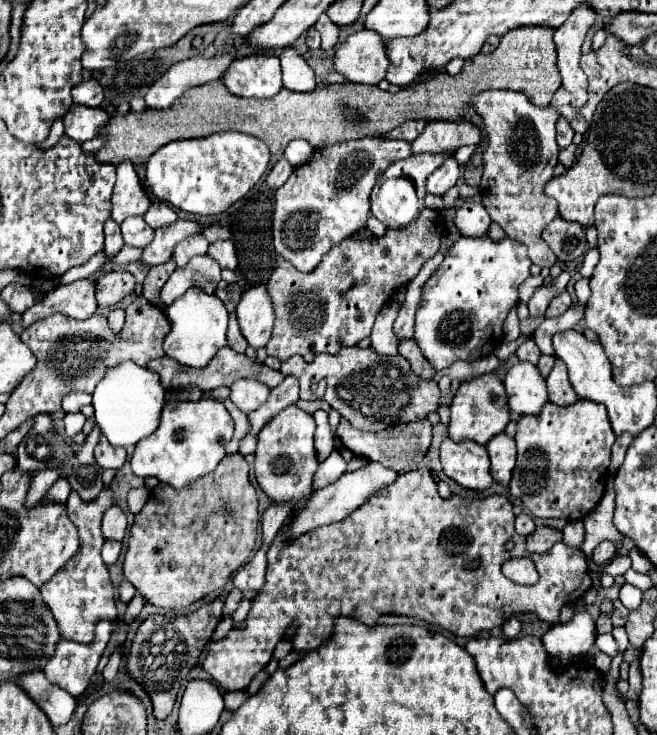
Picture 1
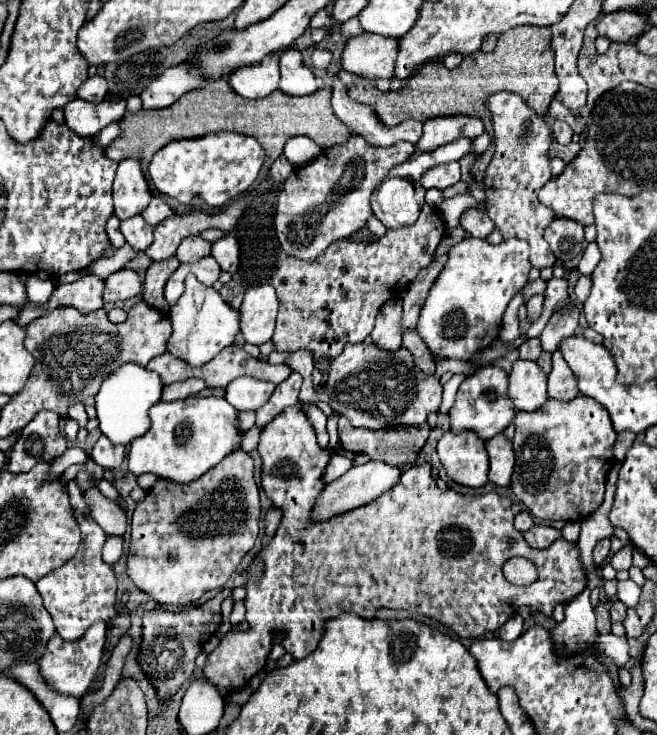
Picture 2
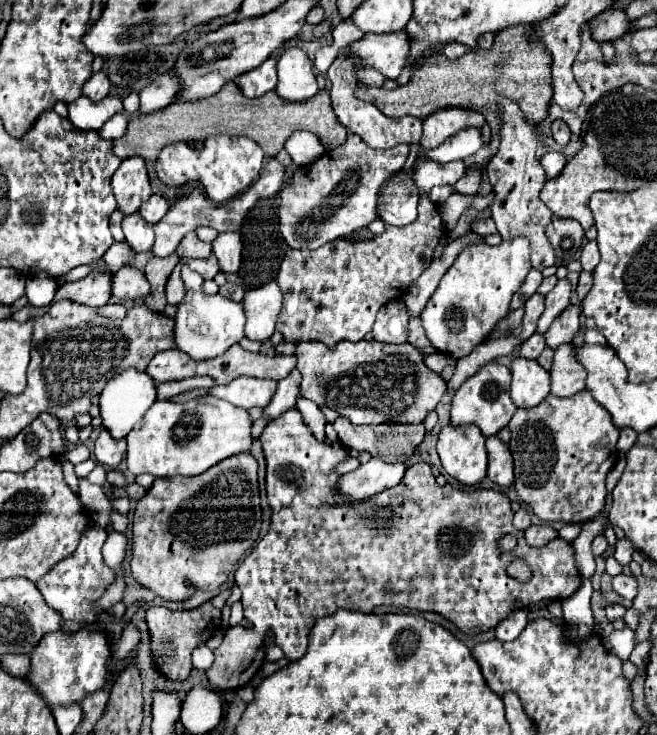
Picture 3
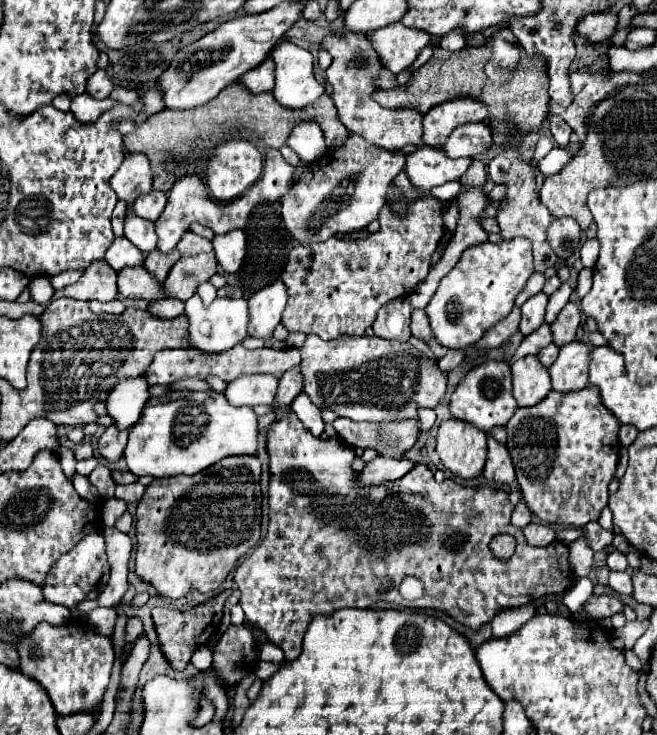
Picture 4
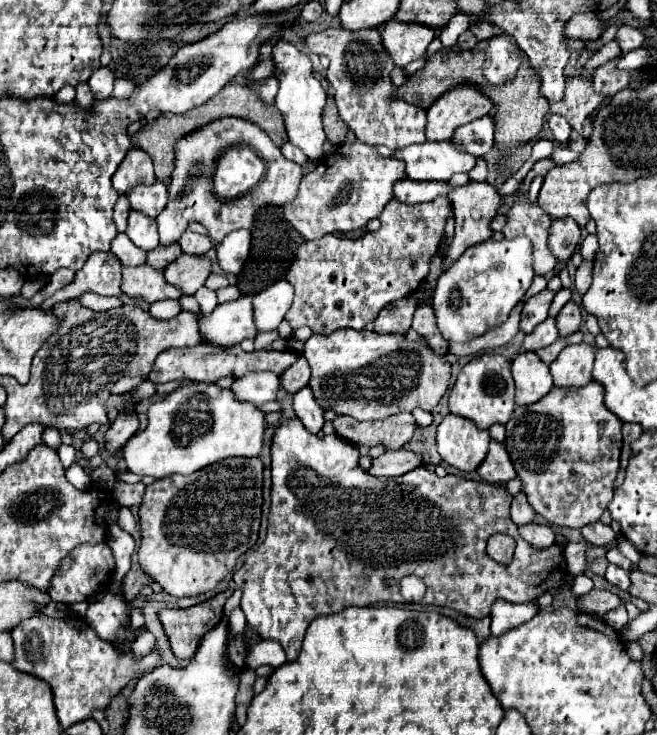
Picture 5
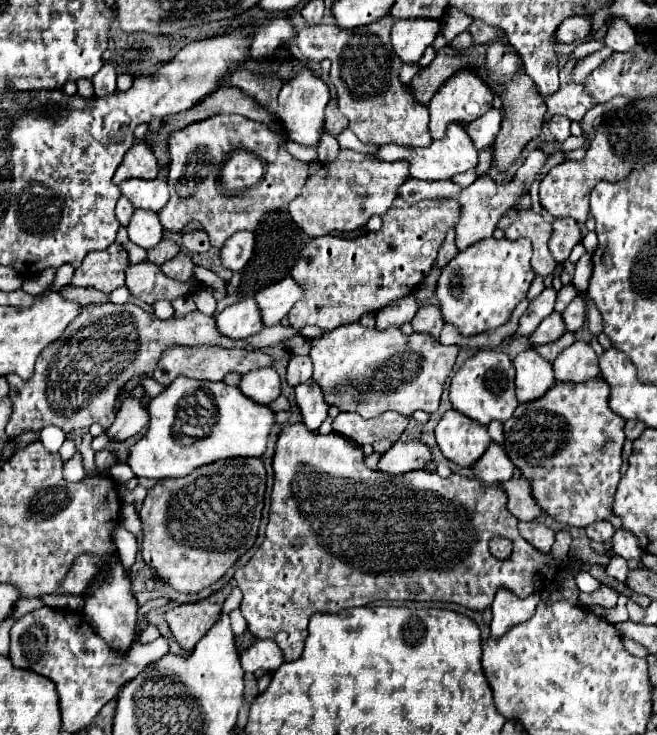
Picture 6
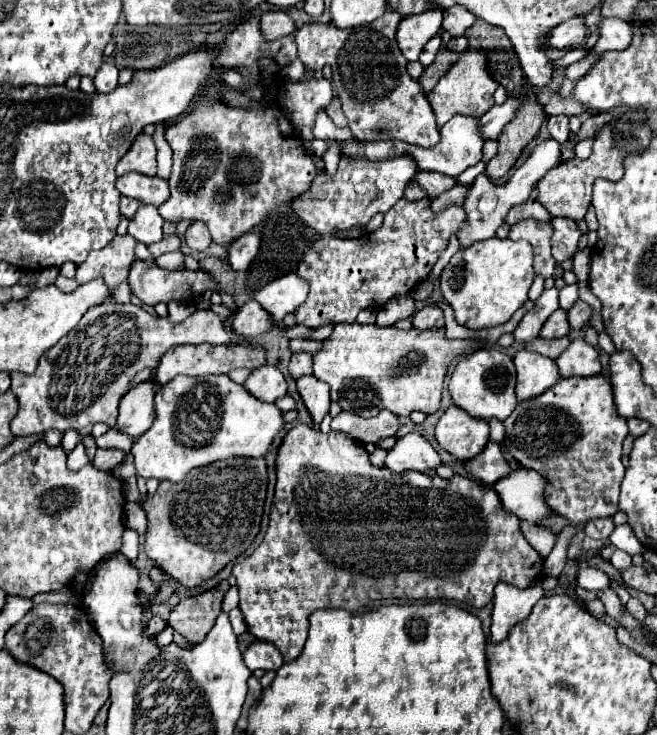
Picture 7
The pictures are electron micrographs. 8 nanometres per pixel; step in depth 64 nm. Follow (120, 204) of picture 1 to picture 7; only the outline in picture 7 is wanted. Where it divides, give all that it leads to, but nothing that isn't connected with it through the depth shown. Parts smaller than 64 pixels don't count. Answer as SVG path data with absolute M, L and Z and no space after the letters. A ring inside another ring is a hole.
M140 134L132 148L122 156L122 160L116 166L116 176L124 176L128 172L140 172L146 176L156 176L156 146L152 136Z

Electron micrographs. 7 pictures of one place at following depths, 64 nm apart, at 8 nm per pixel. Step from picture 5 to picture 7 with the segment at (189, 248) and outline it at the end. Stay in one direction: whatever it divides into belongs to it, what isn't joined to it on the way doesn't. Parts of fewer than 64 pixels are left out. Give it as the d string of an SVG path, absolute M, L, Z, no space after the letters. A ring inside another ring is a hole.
M194 222L194 224L186 230L184 240L186 240L188 248L198 250L198 252L206 250L206 248L210 246L210 242L212 242L212 240L210 240L210 232L208 232L208 228L206 228L202 222Z

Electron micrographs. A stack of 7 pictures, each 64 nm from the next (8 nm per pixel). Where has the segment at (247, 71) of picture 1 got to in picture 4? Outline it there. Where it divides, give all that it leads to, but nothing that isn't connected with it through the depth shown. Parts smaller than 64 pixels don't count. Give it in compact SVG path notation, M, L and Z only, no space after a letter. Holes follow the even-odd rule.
M268 56L258 68L246 72L240 76L240 82L252 92L252 94L262 94L270 92L274 88L274 60Z

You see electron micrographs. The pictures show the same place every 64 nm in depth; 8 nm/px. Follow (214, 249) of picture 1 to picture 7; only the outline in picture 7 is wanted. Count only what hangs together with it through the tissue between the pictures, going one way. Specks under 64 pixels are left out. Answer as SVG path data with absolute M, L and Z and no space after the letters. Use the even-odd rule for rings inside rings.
M246 232L228 246L226 260L232 270L246 270L254 260L254 256L258 254L258 250L260 250L260 238L256 236L256 232Z

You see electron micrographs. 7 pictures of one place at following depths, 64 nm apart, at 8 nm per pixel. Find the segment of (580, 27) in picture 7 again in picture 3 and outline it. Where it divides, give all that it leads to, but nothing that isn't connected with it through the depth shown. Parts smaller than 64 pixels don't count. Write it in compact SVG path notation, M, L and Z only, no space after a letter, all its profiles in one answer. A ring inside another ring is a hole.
M608 8L594 20L590 20L592 38L596 42L614 42L622 38L630 30L630 26L632 22L628 20L628 14L620 8Z

